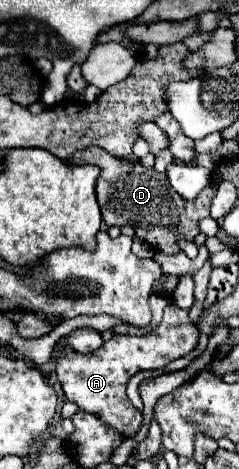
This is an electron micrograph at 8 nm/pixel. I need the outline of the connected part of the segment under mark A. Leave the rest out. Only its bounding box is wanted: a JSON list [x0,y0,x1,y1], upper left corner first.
[56,304,198,436]

